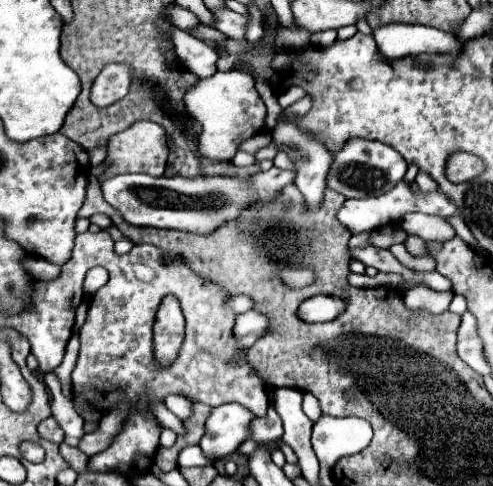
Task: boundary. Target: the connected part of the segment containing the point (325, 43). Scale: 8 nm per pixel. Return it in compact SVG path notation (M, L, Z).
M324 31L324 33L316 33L310 37L310 45L326 49L336 41L336 31Z

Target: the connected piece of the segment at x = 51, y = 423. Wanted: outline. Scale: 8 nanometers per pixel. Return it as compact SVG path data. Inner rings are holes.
M48 417L38 425L38 435L42 439L50 439L54 443L62 443L64 441L64 431L62 431L62 427L58 425L58 421L54 417Z

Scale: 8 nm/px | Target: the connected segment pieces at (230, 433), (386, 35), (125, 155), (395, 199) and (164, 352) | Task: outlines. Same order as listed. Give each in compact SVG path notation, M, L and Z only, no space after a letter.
M238 403L214 407L206 421L206 433L200 439L202 451L212 459L234 453L250 437L252 419L254 415Z
M388 23L376 27L372 35L386 59L414 57L420 53L457 55L462 48L462 41L456 36L428 25Z
M138 121L136 125L128 127L122 133L116 133L108 141L108 155L106 155L106 171L100 177L100 181L120 175L120 173L146 173L152 177L160 177L166 169L166 157L168 157L168 147L166 147L166 133L160 125L152 121Z
M398 181L396 187L380 197L364 197L364 199L346 199L342 209L338 211L338 219L342 225L346 225L352 233L362 233L362 231L376 231L386 225L398 225L406 213L428 213L428 215L438 215L438 217L452 217L456 215L456 205L444 197L440 189L436 191L420 191L414 185L406 181Z
M164 297L154 323L154 355L160 363L170 363L184 339L184 317L176 297Z

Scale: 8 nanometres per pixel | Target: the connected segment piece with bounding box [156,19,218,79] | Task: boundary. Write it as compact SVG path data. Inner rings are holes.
M162 19L156 21L156 25L164 31L172 31L172 41L174 41L176 55L188 69L192 69L192 73L196 73L200 79L206 79L212 73L216 73L218 53L212 47L208 47L204 41L192 37L186 31L176 29L174 25L170 25Z

